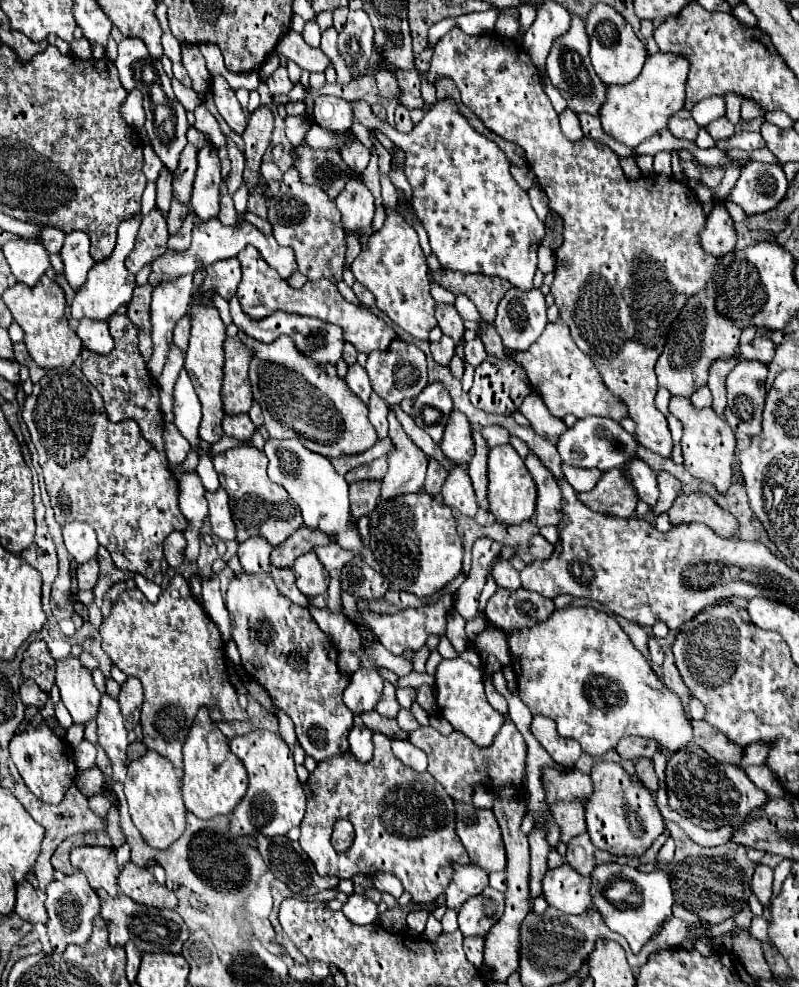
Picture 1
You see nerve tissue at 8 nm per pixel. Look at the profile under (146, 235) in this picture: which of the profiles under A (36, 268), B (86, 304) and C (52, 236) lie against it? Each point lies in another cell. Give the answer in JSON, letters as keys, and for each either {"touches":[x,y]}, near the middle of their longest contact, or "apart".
{"A":"apart","B":{"touches":[133,248]},"C":"apart"}

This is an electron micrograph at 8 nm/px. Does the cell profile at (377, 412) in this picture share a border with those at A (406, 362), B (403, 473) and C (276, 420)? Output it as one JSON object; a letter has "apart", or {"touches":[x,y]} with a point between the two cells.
{"A":{"touches":[381,398]},"B":{"touches":[388,423]},"C":{"touches":[371,423]}}

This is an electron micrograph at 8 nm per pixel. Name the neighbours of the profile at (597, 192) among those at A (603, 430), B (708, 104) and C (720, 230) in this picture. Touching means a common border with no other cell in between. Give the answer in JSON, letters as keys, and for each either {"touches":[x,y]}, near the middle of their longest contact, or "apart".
{"A":{"touches":[635,438]},"B":"apart","C":{"touches":[701,246]}}

